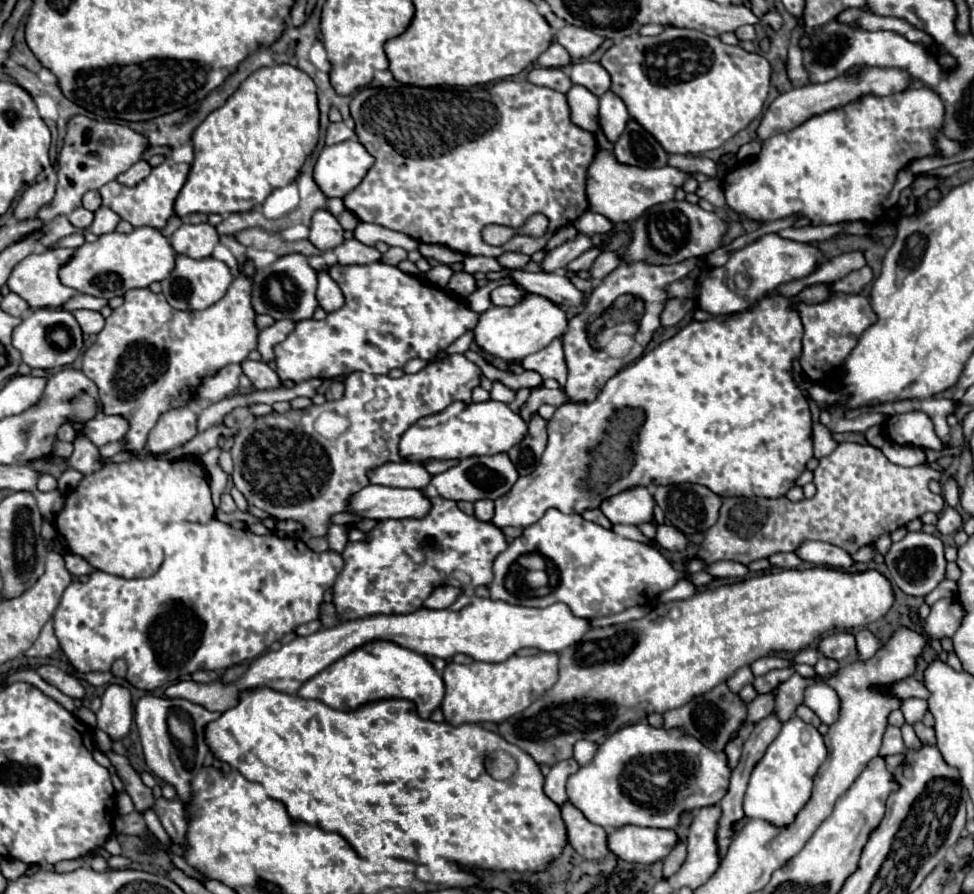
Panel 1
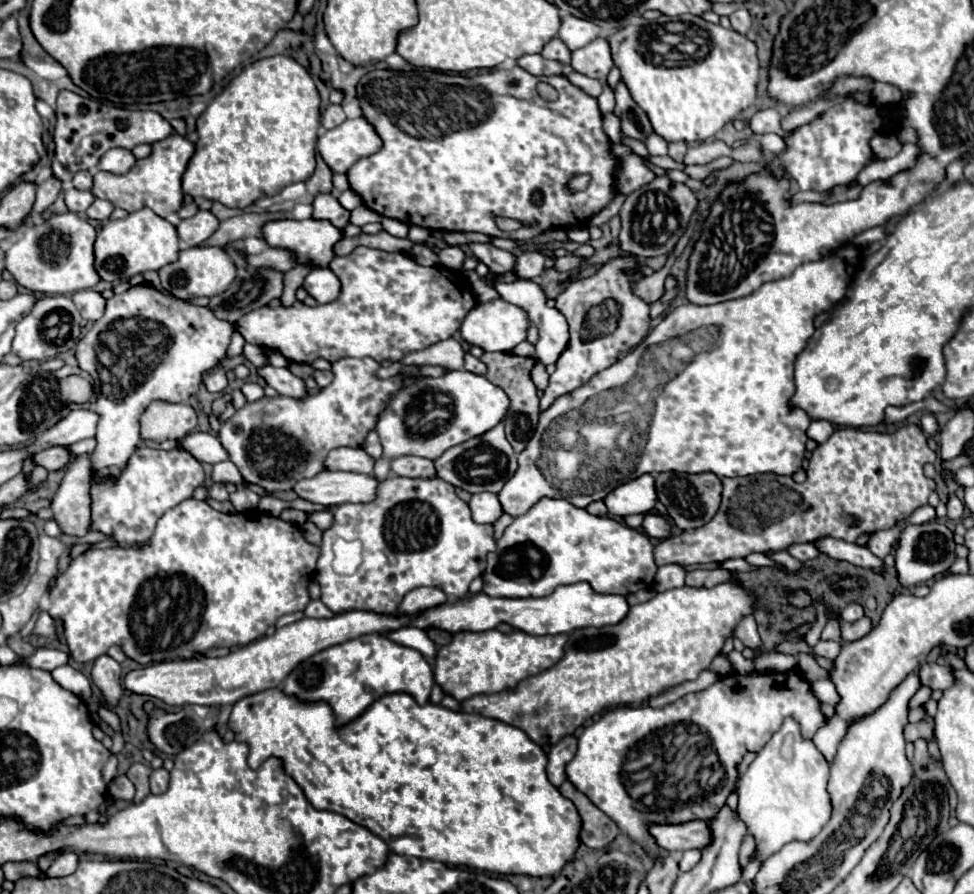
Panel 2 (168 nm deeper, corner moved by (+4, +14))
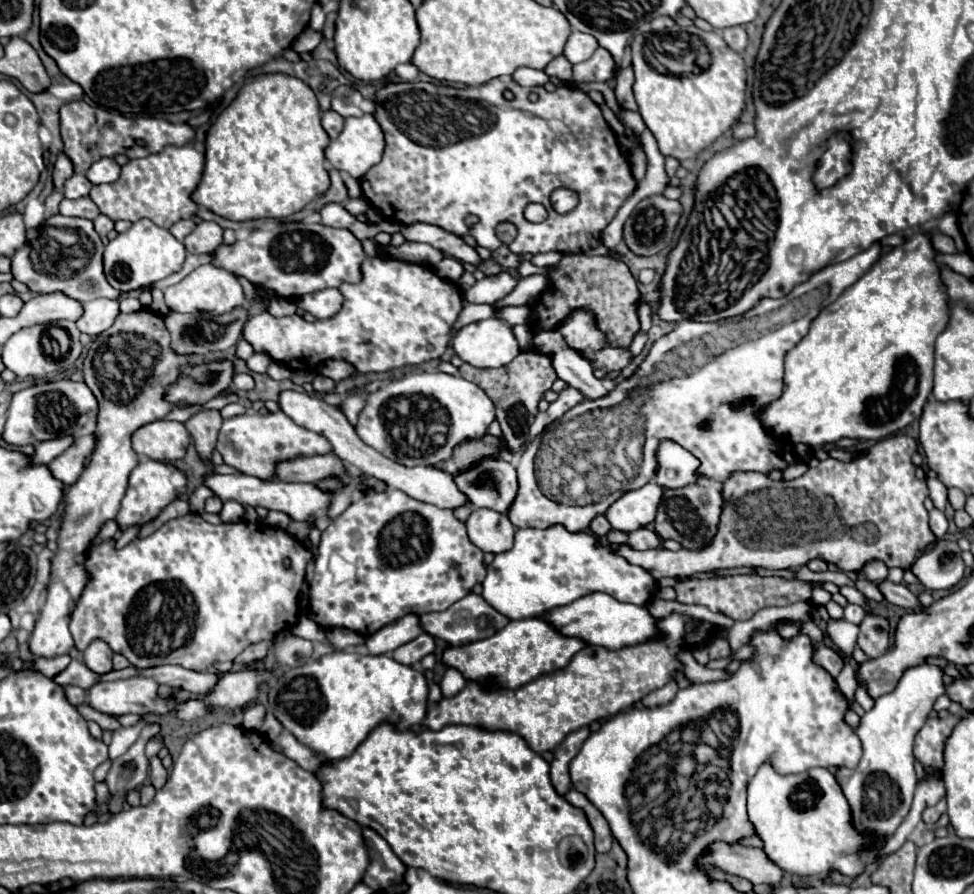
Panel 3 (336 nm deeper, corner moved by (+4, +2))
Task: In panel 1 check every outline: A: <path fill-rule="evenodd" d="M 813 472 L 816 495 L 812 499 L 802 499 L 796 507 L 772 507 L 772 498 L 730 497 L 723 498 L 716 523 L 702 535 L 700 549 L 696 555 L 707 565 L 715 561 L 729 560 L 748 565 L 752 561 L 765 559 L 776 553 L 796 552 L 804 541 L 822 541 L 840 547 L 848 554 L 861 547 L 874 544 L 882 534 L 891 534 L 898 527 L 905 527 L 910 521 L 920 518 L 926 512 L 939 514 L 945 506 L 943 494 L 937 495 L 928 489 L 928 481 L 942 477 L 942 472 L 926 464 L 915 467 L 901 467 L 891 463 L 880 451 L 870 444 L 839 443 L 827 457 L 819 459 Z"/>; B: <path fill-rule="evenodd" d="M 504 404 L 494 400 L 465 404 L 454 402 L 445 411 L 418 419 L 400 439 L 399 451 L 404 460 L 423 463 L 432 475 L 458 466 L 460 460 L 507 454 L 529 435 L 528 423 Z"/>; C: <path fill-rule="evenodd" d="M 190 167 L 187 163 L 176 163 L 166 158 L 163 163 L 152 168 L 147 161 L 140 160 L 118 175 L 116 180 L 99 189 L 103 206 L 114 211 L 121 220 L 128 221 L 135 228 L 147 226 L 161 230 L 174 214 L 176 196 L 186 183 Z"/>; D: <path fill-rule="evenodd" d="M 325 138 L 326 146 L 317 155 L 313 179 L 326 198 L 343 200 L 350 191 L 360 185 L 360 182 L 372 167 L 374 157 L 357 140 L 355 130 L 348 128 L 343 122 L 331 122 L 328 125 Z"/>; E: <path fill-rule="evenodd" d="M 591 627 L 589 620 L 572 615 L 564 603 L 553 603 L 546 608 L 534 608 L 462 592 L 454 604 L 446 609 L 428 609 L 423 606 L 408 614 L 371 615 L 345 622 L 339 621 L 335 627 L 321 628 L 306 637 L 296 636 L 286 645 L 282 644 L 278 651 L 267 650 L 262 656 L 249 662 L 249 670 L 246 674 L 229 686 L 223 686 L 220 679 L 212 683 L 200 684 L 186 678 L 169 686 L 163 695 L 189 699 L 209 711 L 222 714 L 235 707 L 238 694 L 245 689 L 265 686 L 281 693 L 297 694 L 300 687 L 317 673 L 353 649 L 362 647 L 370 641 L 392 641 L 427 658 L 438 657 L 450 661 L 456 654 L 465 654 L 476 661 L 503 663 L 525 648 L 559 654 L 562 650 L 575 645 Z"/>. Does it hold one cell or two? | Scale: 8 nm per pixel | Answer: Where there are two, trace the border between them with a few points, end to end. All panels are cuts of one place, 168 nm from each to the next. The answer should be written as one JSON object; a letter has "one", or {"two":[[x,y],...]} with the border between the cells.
{"A":"one","B":{"two":[[459,460],[457,458],[426,458],[422,462]]},"C":{"two":[[152,168],[146,176],[131,186],[115,180]]},"D":{"two":[[356,140],[342,140],[326,146]]},"E":"one"}

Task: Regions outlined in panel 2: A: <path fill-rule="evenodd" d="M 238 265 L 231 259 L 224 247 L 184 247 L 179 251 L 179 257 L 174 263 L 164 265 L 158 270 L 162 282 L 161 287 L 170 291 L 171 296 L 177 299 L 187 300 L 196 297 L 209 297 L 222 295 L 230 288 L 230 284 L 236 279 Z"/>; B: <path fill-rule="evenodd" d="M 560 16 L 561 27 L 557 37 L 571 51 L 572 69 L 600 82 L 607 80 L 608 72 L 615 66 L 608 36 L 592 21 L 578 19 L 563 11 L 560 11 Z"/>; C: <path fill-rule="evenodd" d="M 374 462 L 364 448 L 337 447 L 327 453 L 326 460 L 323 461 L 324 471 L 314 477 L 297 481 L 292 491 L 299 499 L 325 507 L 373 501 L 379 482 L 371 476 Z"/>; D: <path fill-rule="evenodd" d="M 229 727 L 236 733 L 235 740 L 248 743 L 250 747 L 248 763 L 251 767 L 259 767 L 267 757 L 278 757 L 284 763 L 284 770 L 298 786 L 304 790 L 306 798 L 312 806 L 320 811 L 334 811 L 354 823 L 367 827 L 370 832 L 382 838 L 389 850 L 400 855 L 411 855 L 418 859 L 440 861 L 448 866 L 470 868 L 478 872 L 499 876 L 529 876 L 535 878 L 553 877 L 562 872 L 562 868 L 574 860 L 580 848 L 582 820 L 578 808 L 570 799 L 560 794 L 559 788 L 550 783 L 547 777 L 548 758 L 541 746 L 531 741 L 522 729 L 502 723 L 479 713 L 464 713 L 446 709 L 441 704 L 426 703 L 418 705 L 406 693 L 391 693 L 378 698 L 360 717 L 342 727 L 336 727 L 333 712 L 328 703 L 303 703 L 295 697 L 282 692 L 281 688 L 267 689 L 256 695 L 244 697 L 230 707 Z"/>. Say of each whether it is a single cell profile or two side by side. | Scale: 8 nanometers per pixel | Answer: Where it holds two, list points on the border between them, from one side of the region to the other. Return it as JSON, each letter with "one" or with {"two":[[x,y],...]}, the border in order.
{"A":"one","B":{"two":[[602,34],[586,44],[571,52]]},"C":{"two":[[324,470],[343,470],[370,474]]},"D":"one"}

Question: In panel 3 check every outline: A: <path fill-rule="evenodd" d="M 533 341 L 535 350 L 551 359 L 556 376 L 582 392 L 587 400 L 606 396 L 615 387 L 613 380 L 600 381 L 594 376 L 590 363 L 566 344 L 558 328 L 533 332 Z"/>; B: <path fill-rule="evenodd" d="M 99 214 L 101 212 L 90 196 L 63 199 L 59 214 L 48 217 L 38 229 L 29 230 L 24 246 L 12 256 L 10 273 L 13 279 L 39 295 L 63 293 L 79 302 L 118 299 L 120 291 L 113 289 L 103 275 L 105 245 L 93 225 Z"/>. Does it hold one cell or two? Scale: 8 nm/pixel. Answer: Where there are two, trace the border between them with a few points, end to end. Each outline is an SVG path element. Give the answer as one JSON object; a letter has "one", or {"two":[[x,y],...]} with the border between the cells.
{"A":"one","B":{"two":[[59,214],[88,218],[92,222]]}}

